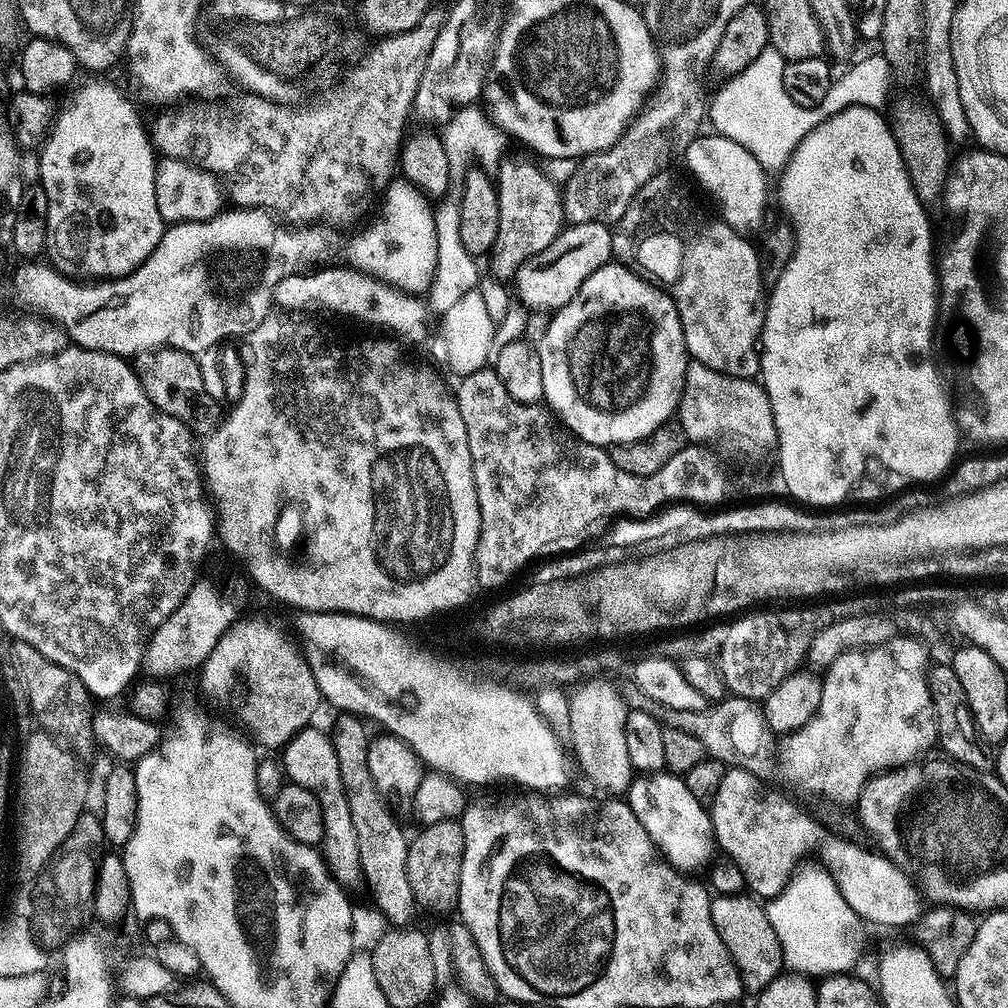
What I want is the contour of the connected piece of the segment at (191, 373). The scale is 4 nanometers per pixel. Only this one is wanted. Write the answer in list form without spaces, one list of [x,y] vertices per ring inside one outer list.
[[[153,348],[151,352],[137,354],[134,367],[136,377],[142,382],[142,390],[146,390],[150,402],[154,402],[158,410],[188,425],[197,437],[203,438],[212,431],[217,416],[212,396],[204,385],[204,372],[196,360],[199,359],[193,353],[178,348]]]

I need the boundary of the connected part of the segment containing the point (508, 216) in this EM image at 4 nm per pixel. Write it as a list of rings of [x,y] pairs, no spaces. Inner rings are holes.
[[[503,159],[498,167],[498,238],[490,253],[491,275],[508,282],[519,273],[520,267],[531,256],[537,256],[565,227],[564,202],[558,185],[546,176],[543,169],[532,160]]]

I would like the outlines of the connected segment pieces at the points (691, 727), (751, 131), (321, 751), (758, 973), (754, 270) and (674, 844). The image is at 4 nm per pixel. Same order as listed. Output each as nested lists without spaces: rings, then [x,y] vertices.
[[[641,694],[636,698],[635,707],[651,712],[661,725],[677,728],[698,738],[711,759],[721,760],[728,768],[741,768],[761,778],[768,778],[774,772],[774,733],[768,727],[763,707],[757,701],[729,695],[702,710],[674,710],[670,706],[656,704],[651,698]]]
[[[771,46],[766,47],[761,54],[758,54],[757,58],[754,58],[754,62],[746,66],[739,74],[727,79],[723,83],[725,85],[717,92],[713,102],[711,99],[709,103],[709,123],[711,124],[712,122],[714,124],[713,131],[717,135],[730,138],[731,141],[738,142],[739,145],[750,150],[750,152],[758,158],[759,164],[767,171],[779,171],[787,164],[789,158],[792,156],[793,150],[800,145],[802,138],[804,138],[810,130],[817,128],[826,118],[840,113],[852,105],[862,105],[875,110],[882,107],[880,105],[883,104],[888,92],[890,71],[892,71],[891,64],[878,52],[858,60],[859,58],[853,61],[848,66],[850,68],[841,77],[839,75],[833,81],[830,90],[827,91],[827,96],[822,98],[822,102],[820,102],[818,106],[808,108],[798,106],[798,104],[790,98],[790,94],[786,93],[784,83],[781,80],[781,74],[784,72],[786,63],[784,56],[778,54]]]
[[[309,726],[298,732],[282,749],[282,771],[291,783],[302,786],[318,798],[322,806],[322,855],[332,877],[345,889],[353,890],[362,884],[362,866],[358,858],[358,834],[350,819],[350,802],[346,802],[346,790],[342,786],[342,773],[338,770],[338,758],[334,754],[331,735]]]
[[[755,895],[712,896],[710,918],[714,918],[714,930],[718,930],[718,938],[722,938],[726,950],[730,950],[730,958],[734,958],[734,966],[738,966],[738,974],[744,983],[744,991],[748,994],[759,994],[774,978],[785,971],[786,954],[778,942],[778,934],[774,934],[774,926],[770,926],[768,909]]]
[[[661,170],[634,194],[626,214],[616,221],[612,254],[619,263],[663,288],[676,303],[689,357],[710,370],[750,380],[760,375],[760,335],[764,325],[766,285],[760,278],[760,253],[747,235],[736,232],[723,218],[707,216],[692,208],[692,200],[680,180]]]
[[[667,770],[637,775],[628,787],[626,803],[634,810],[634,818],[646,826],[646,834],[650,834],[660,855],[673,868],[685,874],[696,874],[699,868],[709,867],[712,851],[715,853],[718,848],[716,835],[712,833],[712,818],[705,804],[690,794],[683,775]]]

